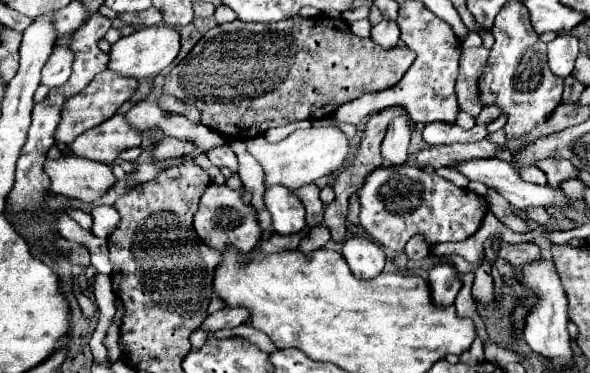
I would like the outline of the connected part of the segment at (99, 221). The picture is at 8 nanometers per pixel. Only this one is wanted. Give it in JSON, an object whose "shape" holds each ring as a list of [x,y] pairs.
{"shape":[[[104,205],[100,213],[92,213],[94,217],[94,235],[100,235],[102,239],[106,239],[106,235],[110,235],[118,223],[120,223],[120,215],[112,205]]]}

